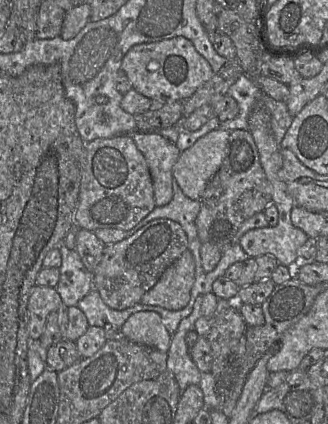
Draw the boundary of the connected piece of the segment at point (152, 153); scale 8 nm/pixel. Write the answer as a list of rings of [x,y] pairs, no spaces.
[[[136,131],[131,134],[143,154],[153,182],[156,206],[165,206],[173,198],[173,166],[181,151],[177,145],[156,131]]]

